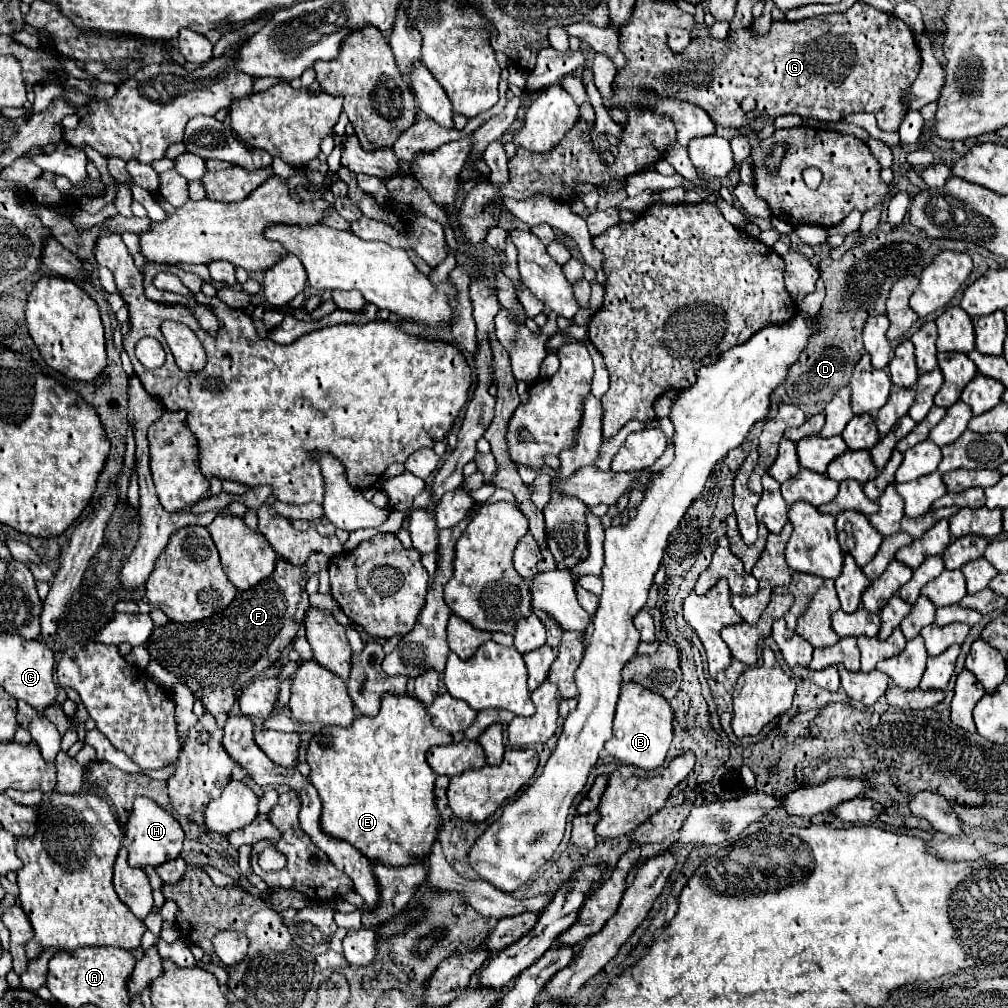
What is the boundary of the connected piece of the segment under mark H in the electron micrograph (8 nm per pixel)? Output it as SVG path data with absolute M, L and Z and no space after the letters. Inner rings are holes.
M135 799L131 817L125 825L125 837L123 837L123 847L127 849L127 861L131 867L157 867L163 865L171 859L177 859L181 853L183 845L183 829L179 821L165 809L157 807L151 799Z

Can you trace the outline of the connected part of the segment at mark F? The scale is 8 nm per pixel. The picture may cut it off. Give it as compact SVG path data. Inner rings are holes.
M317 551L299 567L279 559L275 571L267 579L237 593L231 605L221 613L195 623L167 623L157 627L147 643L151 659L173 675L183 675L185 685L195 695L201 695L209 713L229 713L235 703L237 681L253 681L279 659L287 645L293 643L305 611L309 609L305 583L313 573L327 569L329 561L327 555Z

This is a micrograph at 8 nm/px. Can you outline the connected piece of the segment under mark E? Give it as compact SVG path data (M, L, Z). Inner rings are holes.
M407 693L383 695L381 711L375 717L361 715L349 727L323 727L321 733L313 735L307 749L307 763L311 767L309 779L317 787L323 801L323 831L337 839L349 841L365 857L377 859L383 865L405 867L427 859L431 845L437 839L441 817L433 795L433 783L437 775L427 765L425 753L429 747L449 743L451 735L443 729L433 727L427 707Z

